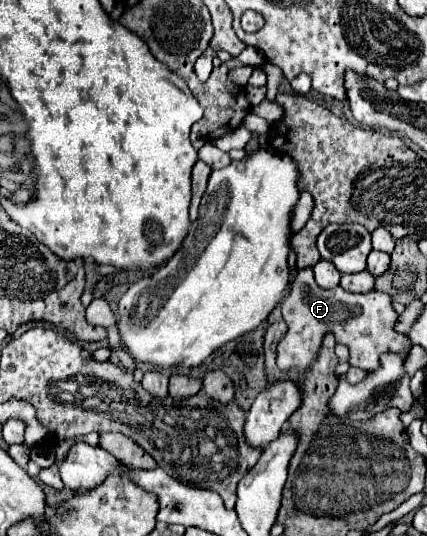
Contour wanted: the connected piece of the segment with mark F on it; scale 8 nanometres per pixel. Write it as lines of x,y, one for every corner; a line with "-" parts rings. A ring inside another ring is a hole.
310,267
300,269
294,281
290,283
288,295
284,297
282,317
288,325
286,337
278,343
278,367
288,371
296,367
304,373
314,361
320,349
322,337
330,331
338,343
350,349
350,367
360,367
364,371
374,371
380,367
380,355
386,351
408,355
410,343
406,335
392,331
398,315
392,309
392,299
386,293
370,291
370,293
348,293
340,287
322,289
314,281
314,273

